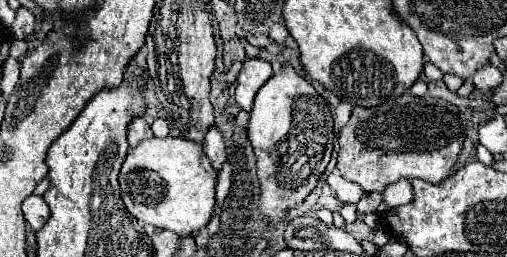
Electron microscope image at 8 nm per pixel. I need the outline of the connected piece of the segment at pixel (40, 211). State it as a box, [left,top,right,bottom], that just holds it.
[23,194,49,230]

